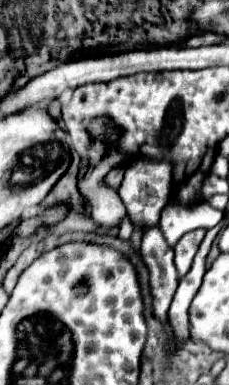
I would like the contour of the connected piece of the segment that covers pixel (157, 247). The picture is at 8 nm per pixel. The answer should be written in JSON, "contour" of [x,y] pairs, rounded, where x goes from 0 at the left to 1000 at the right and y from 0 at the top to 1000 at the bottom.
{"contour":[[[694,584],[633,595],[616,616],[616,662],[659,704],[668,813],[694,829],[729,829],[729,803],[782,740],[782,719],[755,688],[755,647],[729,636]]]}

